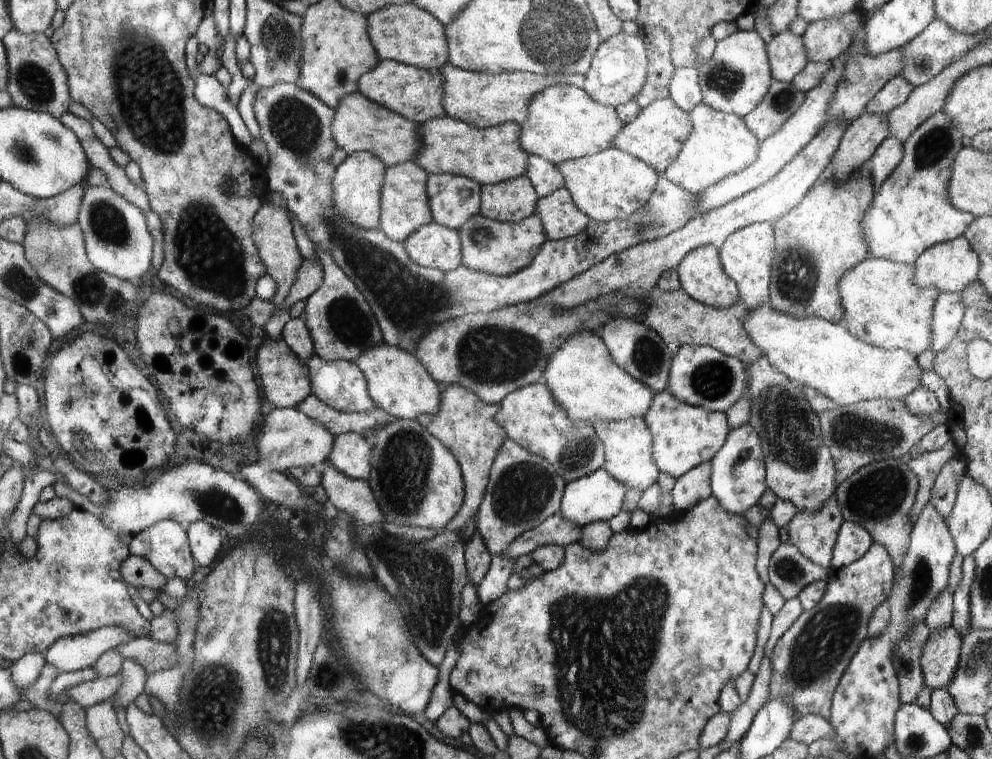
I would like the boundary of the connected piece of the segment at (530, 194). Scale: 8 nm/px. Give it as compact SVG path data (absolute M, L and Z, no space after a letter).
M528 175L504 183L482 186L479 214L500 222L515 223L536 213L539 193Z

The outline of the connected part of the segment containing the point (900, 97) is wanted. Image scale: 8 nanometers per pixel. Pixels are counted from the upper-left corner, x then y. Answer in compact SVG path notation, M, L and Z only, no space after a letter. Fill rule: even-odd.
M901 74L886 82L884 88L877 92L865 106L865 110L872 114L887 115L897 106L904 104L912 94L914 86Z

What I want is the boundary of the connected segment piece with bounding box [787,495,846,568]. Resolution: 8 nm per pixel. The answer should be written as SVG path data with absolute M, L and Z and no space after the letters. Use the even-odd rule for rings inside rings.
M833 495L816 512L798 511L787 524L788 542L816 564L830 567L839 531L846 522L842 506Z

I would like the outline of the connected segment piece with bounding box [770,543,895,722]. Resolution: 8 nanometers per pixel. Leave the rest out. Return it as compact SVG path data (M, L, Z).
M878 543L855 563L832 571L823 598L812 610L802 611L772 650L770 700L784 698L789 701L795 708L795 720L818 714L830 722L835 688L842 682L864 640L868 640L871 618L890 598L894 581L892 558Z

